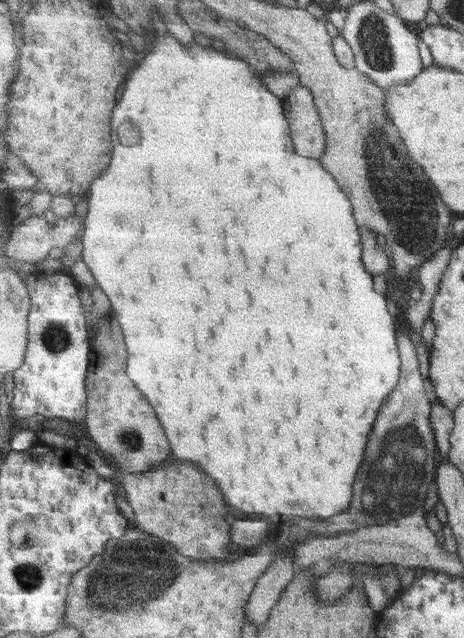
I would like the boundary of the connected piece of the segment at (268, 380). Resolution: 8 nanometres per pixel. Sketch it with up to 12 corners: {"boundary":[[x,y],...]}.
{"boundary":[[167,31],[83,262],[178,459],[348,512],[403,360],[351,199]]}

